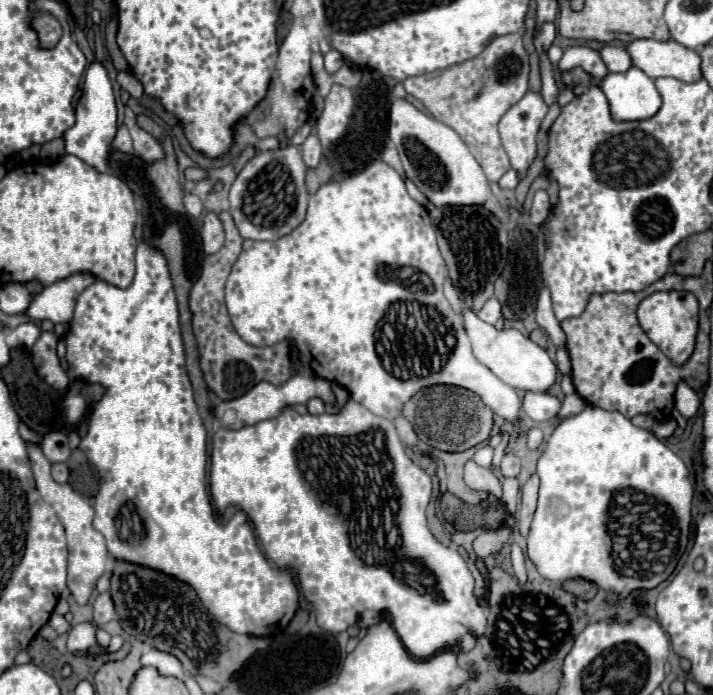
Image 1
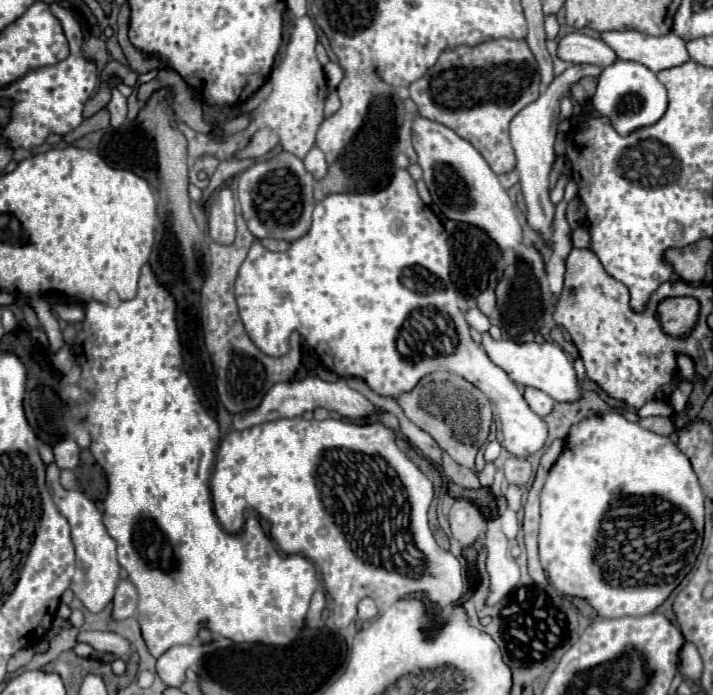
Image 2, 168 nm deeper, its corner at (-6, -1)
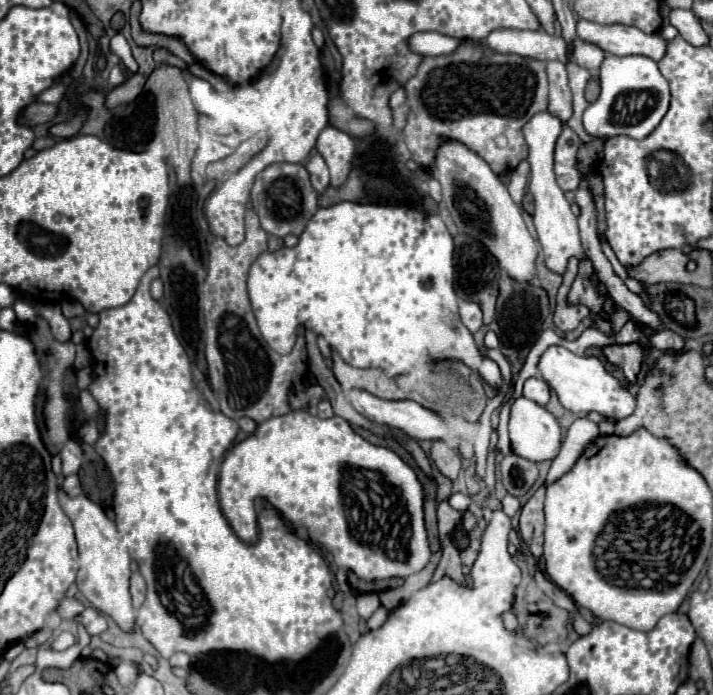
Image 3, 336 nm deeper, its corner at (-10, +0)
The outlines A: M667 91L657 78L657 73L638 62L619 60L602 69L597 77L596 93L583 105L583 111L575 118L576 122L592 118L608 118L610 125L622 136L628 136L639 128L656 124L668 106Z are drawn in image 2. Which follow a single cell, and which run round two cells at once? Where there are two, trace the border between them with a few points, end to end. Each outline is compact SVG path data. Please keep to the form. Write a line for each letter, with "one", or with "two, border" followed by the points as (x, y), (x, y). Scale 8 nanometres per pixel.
A: one

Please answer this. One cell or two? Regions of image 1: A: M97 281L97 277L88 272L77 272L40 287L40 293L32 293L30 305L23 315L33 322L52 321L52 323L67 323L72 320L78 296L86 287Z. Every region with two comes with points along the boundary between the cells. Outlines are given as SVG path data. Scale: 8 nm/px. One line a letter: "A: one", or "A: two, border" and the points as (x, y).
A: one

